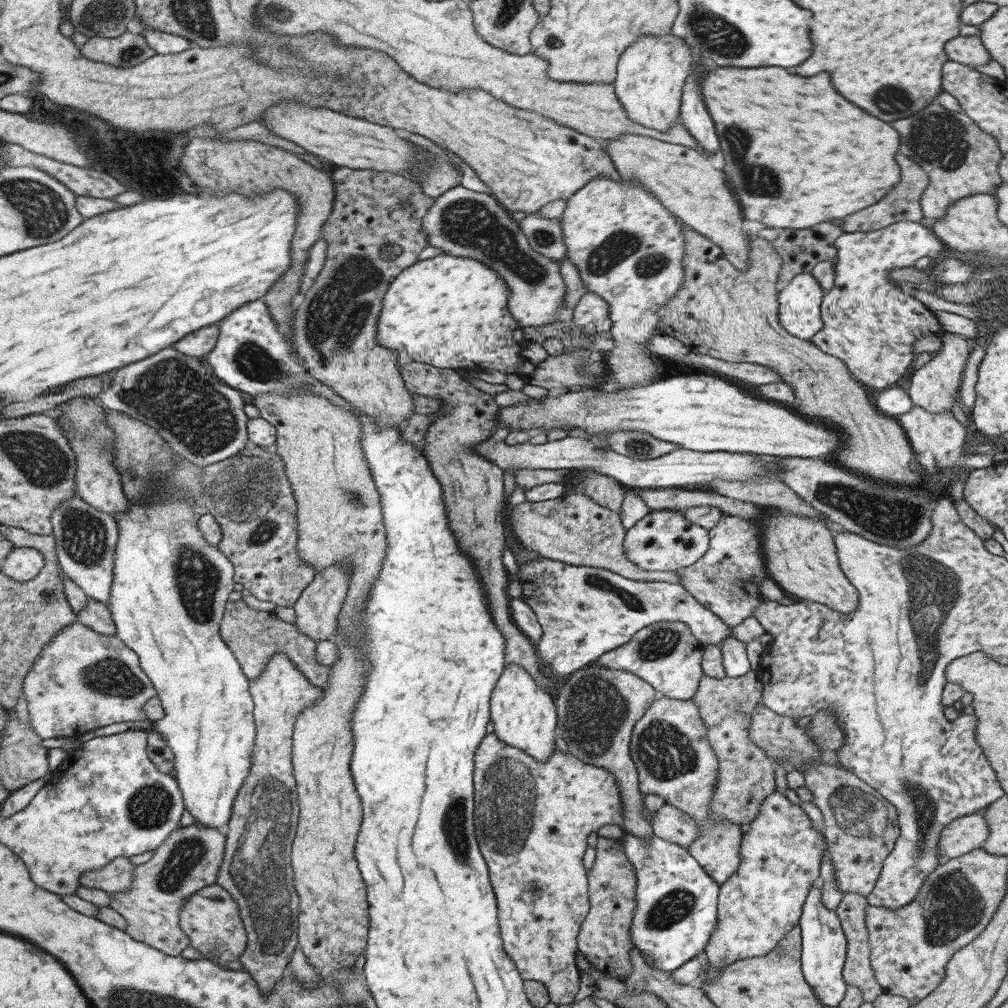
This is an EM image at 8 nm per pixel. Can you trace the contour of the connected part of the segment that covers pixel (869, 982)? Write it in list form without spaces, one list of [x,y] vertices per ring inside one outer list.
[[[848,892],[840,898],[835,907],[835,913],[839,917],[840,925],[846,939],[846,956],[842,967],[842,978],[846,986],[854,986],[861,993],[862,1002],[873,1003],[883,990],[875,981],[871,966],[869,966],[868,935],[864,925],[866,897]]]

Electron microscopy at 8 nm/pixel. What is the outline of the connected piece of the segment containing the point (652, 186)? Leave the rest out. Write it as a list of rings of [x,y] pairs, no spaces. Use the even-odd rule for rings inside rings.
[[[634,134],[604,141],[602,147],[622,180],[640,184],[680,222],[708,238],[736,269],[746,271],[750,235],[741,229],[745,218],[736,195],[725,184],[723,172],[713,168],[705,154],[694,148]]]

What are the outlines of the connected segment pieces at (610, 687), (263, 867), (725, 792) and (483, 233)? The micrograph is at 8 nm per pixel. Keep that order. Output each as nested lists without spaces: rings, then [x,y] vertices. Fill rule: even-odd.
[[[595,664],[574,670],[562,681],[557,693],[553,696],[556,710],[556,734],[565,742],[568,752],[575,758],[585,764],[604,768],[614,776],[622,804],[621,827],[625,833],[634,834],[640,838],[654,836],[654,832],[650,822],[646,821],[642,815],[643,796],[638,789],[637,769],[629,756],[628,742],[635,721],[641,718],[657,696],[654,688],[643,682],[638,676],[624,670],[611,670]]]
[[[277,651],[272,654],[272,657],[268,658],[265,663],[263,670],[254,678],[248,680],[248,693],[252,698],[252,715],[253,724],[255,727],[255,737],[252,746],[252,755],[250,756],[251,762],[249,770],[238,788],[236,797],[233,799],[231,805],[230,817],[227,821],[227,835],[225,839],[225,850],[222,856],[222,861],[217,873],[217,883],[222,889],[225,889],[231,898],[237,903],[240,919],[242,920],[244,929],[246,930],[245,936],[245,951],[239,955],[237,961],[241,964],[241,971],[247,972],[251,978],[257,983],[260,988],[261,996],[271,996],[270,990],[274,985],[275,981],[278,981],[281,976],[287,973],[287,966],[293,954],[295,948],[298,947],[296,935],[294,931],[297,928],[297,916],[298,916],[298,896],[292,887],[292,869],[290,868],[290,845],[294,836],[294,829],[298,822],[298,802],[296,799],[296,784],[294,776],[292,775],[292,764],[291,764],[291,751],[292,751],[292,732],[294,730],[294,722],[296,716],[309,705],[312,705],[320,696],[321,688],[313,686],[306,678],[305,675],[287,658],[281,651]]]
[[[751,670],[737,678],[711,678],[703,675],[699,679],[698,687],[690,698],[697,707],[700,719],[707,728],[707,740],[717,759],[717,776],[713,785],[713,792],[708,804],[708,814],[714,822],[728,820],[741,826],[742,831],[755,818],[761,801],[774,790],[772,760],[754,742],[749,739],[749,725],[752,710],[758,704],[761,696],[762,684],[758,679],[757,671]]]
[[[460,184],[455,185],[434,198],[433,204],[427,209],[420,221],[422,232],[426,234],[426,243],[429,246],[441,249],[443,255],[478,260],[497,273],[509,291],[506,302],[509,314],[521,327],[538,327],[551,324],[555,320],[566,321],[570,319],[571,308],[564,308],[564,302],[562,302],[566,287],[558,273],[558,262],[547,259],[531,250],[518,222],[511,218],[507,210],[495,200],[495,197],[467,190]]]

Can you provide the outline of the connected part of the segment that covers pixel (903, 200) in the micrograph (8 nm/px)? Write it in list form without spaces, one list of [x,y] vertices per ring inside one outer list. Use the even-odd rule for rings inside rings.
[[[895,154],[895,162],[901,170],[899,182],[896,182],[895,186],[892,186],[879,202],[874,202],[871,206],[857,210],[853,214],[848,214],[841,224],[842,232],[869,232],[899,221],[922,222],[920,196],[925,186],[928,185],[926,172],[916,162],[911,162],[909,158],[901,154]]]

